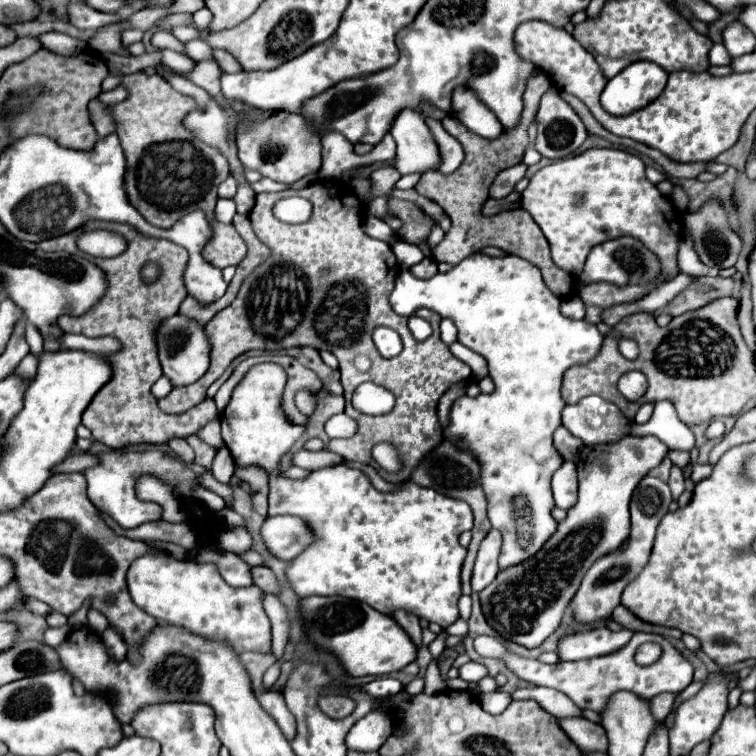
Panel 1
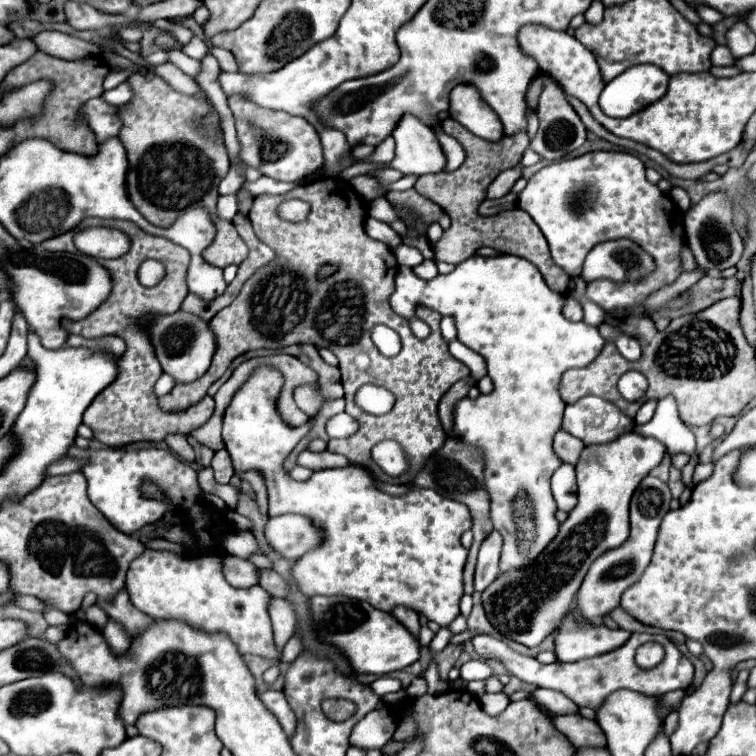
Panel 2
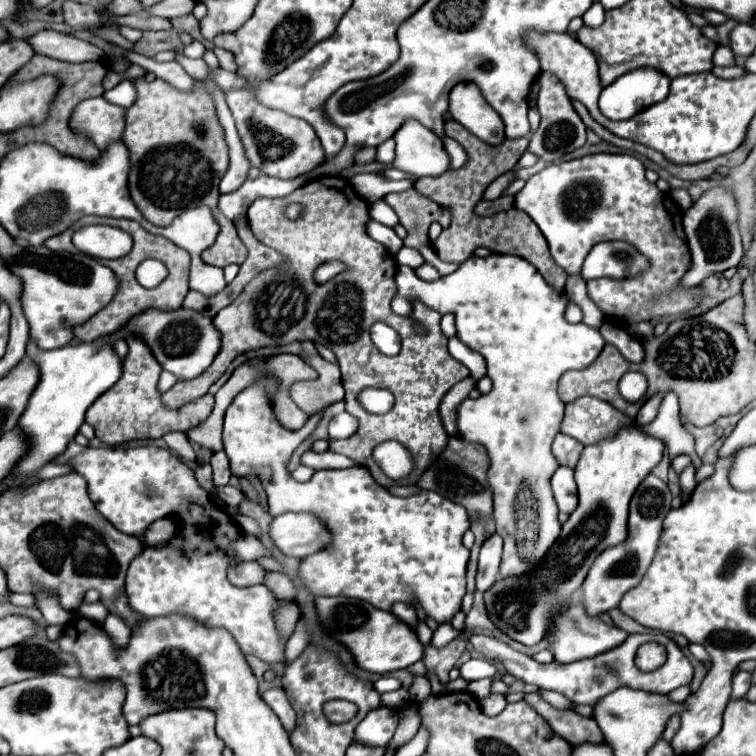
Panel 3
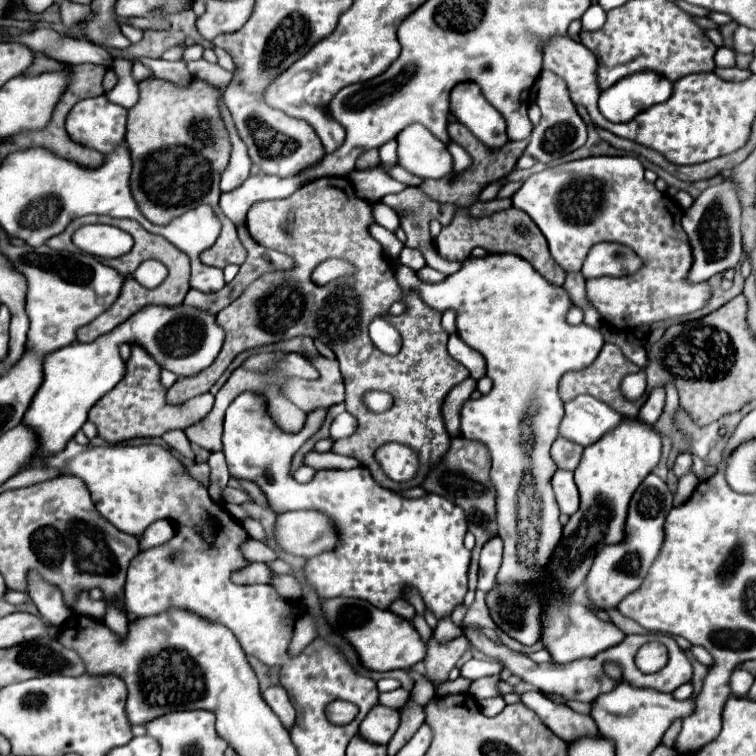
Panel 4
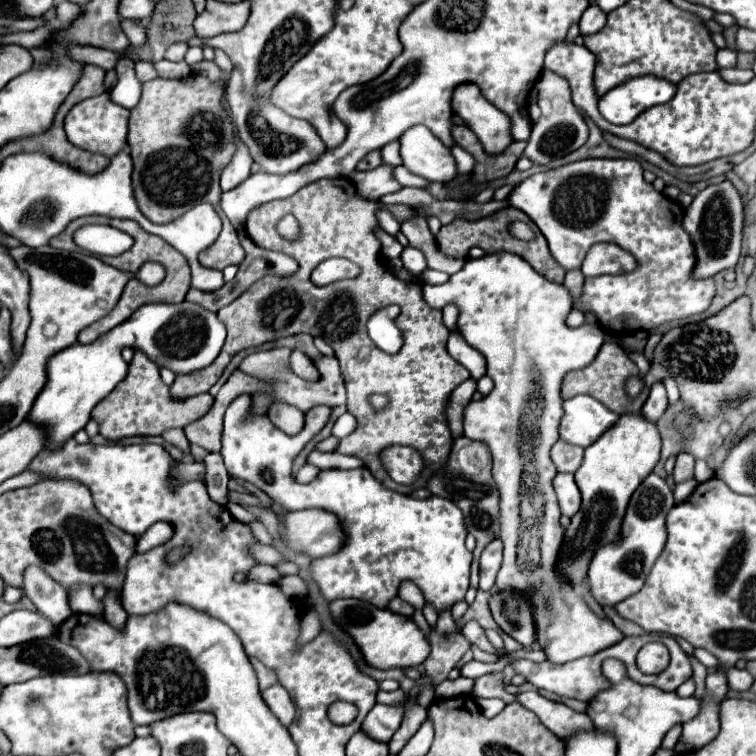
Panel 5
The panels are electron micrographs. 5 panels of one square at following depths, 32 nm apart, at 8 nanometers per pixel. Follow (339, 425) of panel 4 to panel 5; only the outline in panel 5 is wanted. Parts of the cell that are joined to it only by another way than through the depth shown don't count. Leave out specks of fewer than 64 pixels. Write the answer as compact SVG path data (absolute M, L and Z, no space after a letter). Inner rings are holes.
M344 412L344 414L334 422L332 436L336 436L336 438L346 438L346 436L350 436L354 430L356 430L356 418L354 418L350 412Z

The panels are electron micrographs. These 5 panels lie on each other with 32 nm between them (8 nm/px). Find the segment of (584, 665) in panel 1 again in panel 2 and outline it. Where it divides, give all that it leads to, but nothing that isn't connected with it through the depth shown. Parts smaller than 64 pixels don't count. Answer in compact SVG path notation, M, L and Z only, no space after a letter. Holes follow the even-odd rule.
M480 634L480 636L474 636L472 638L472 644L474 644L474 650L482 656L482 658L496 658L500 660L510 674L514 674L516 678L528 682L528 684L534 684L534 686L540 686L540 688L552 688L552 690L558 690L562 694L566 694L578 708L592 708L592 710L598 710L600 704L604 704L604 700L620 690L620 688L628 688L628 690L634 690L634 692L640 692L644 696L660 696L660 694L666 694L666 692L672 692L672 690L684 690L692 684L692 676L694 676L694 666L690 664L690 660L686 656L680 654L680 650L666 638L666 636L654 636L654 634L632 634L630 640L604 654L604 656L596 656L596 658L588 658L588 660L580 660L580 662L572 662L572 664L564 664L564 662L554 662L554 664L540 664L536 658L528 658L528 656L522 656L514 650L510 650L502 640L494 638L494 636L486 636L486 634ZM644 642L658 642L664 646L664 660L654 666L654 668L640 668L636 662L634 662L634 654L636 654L636 648Z

